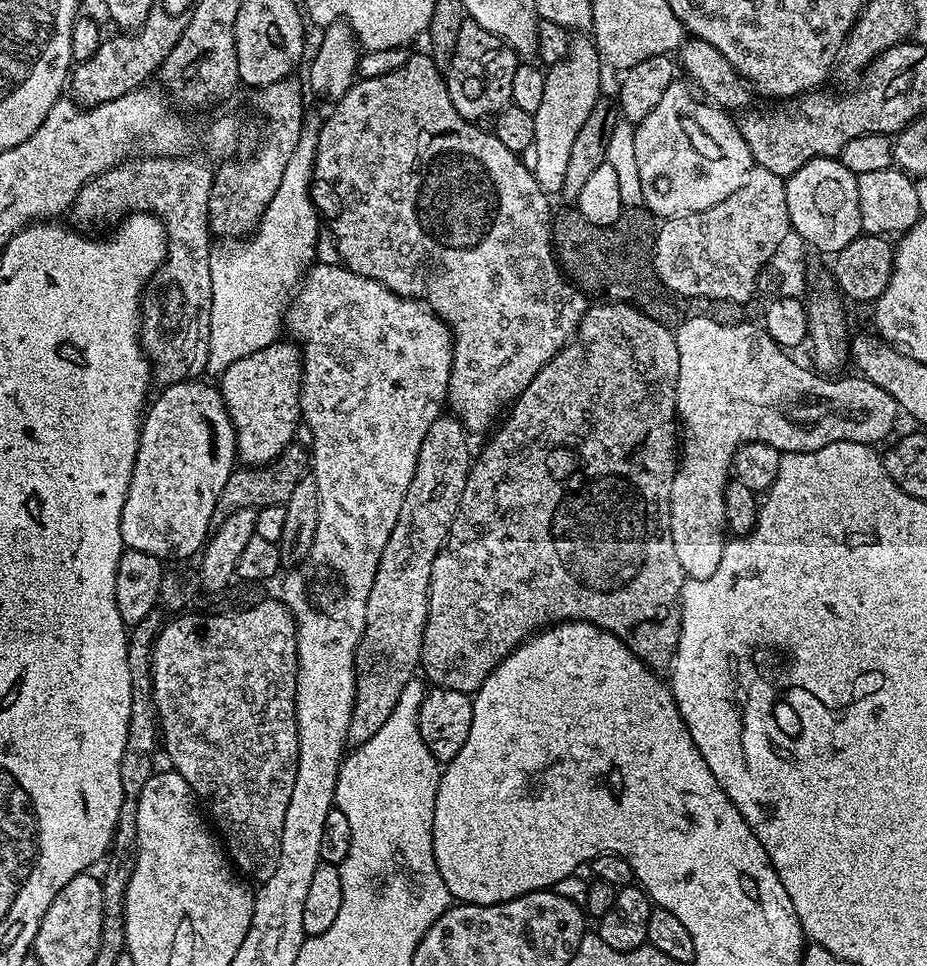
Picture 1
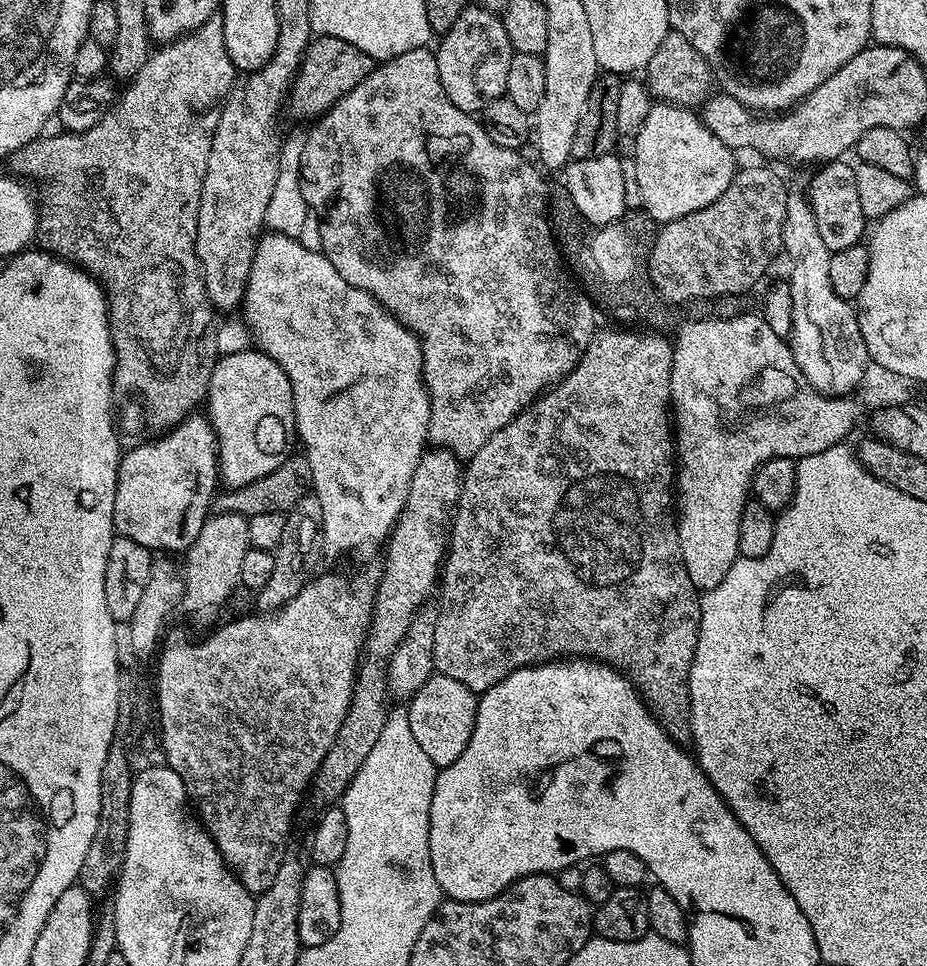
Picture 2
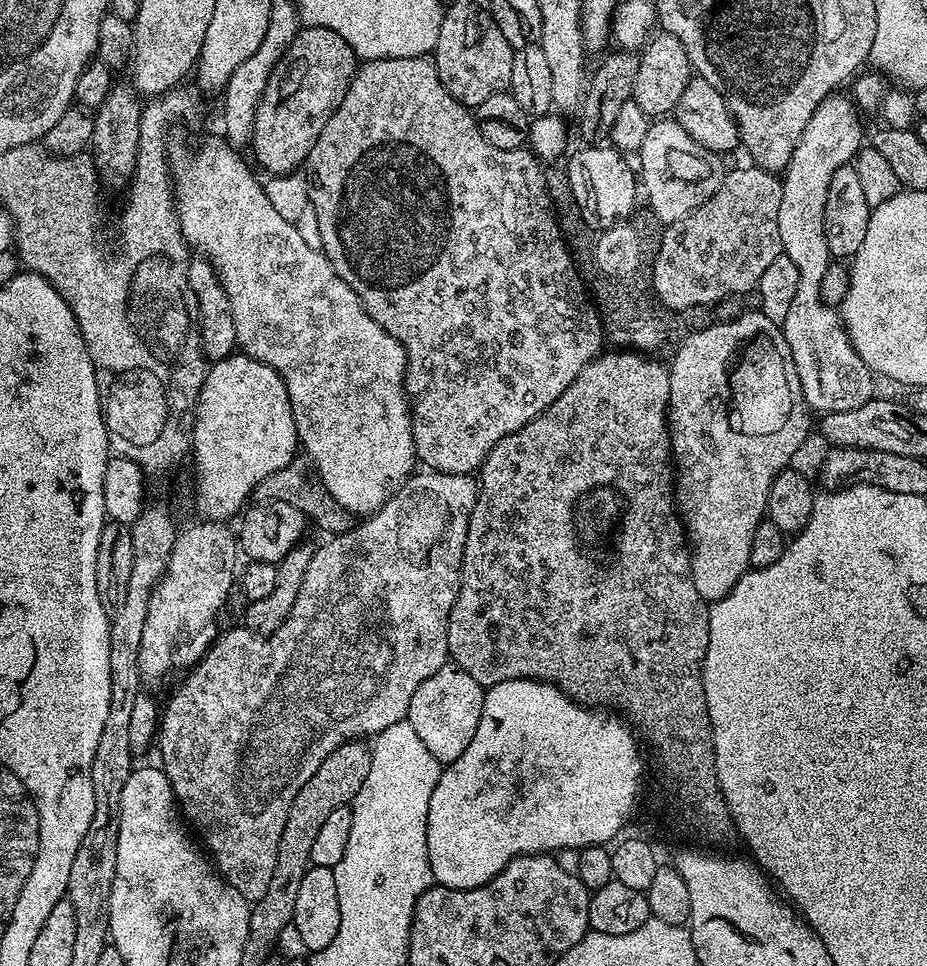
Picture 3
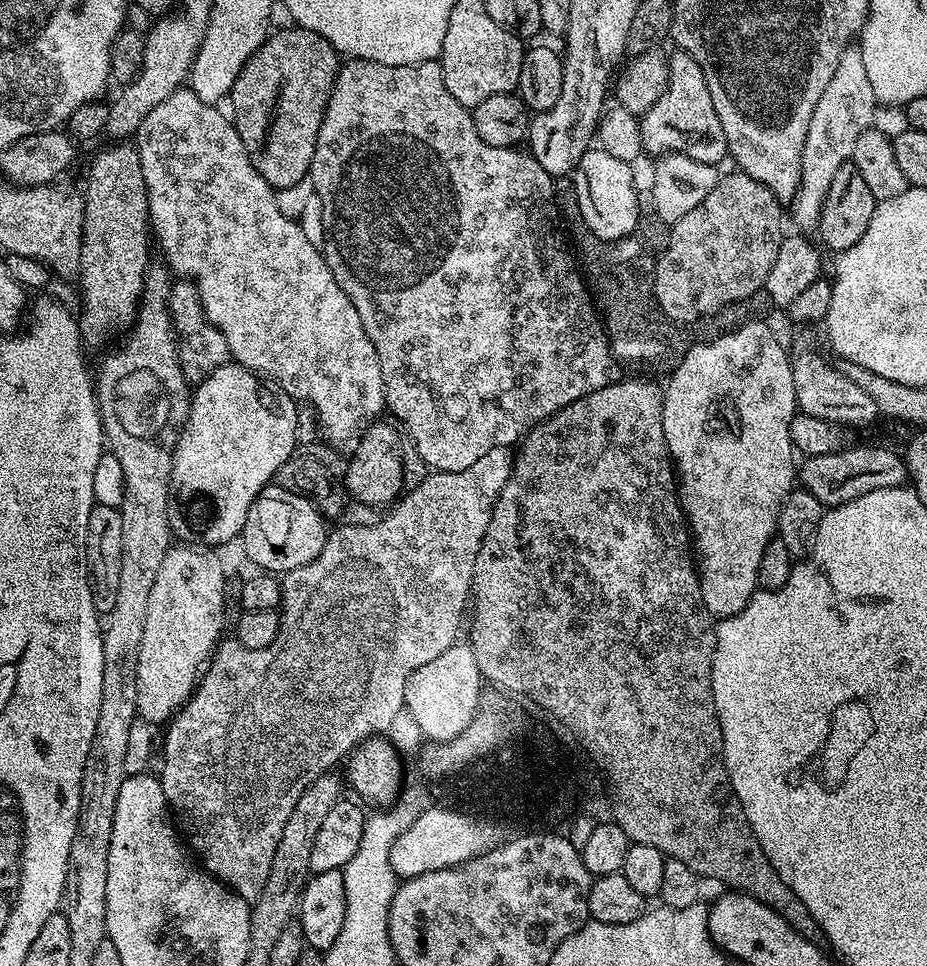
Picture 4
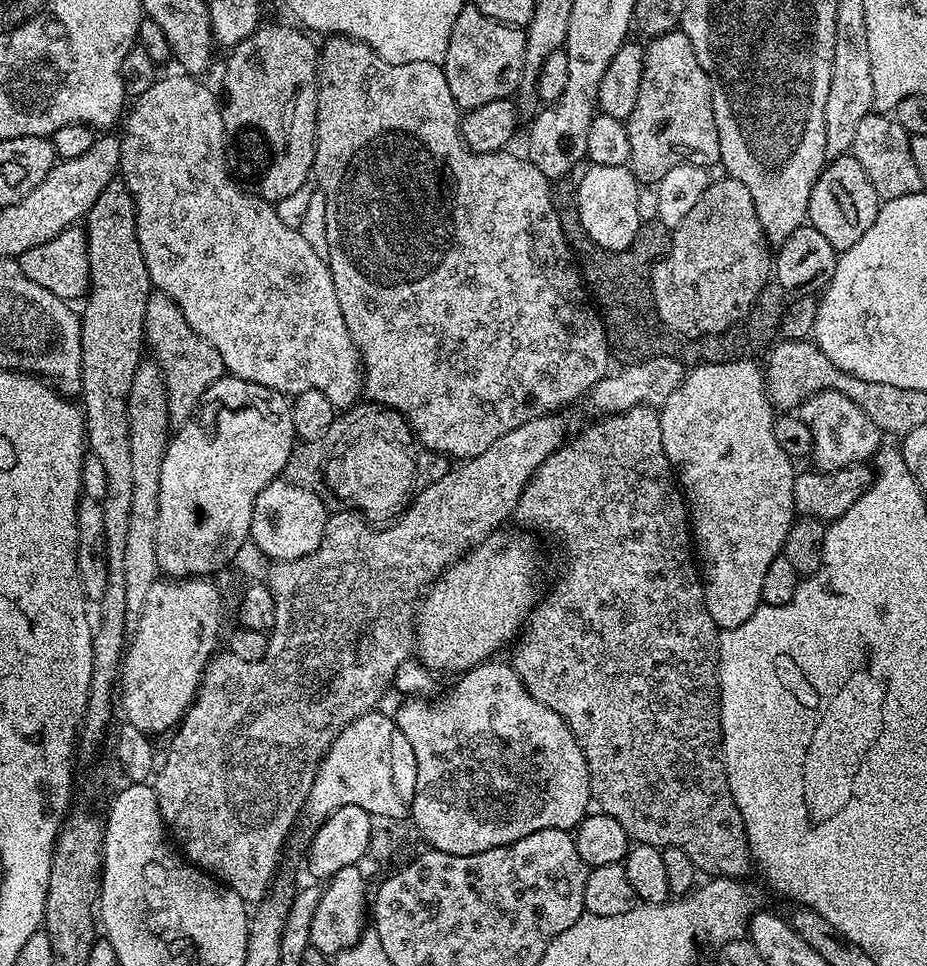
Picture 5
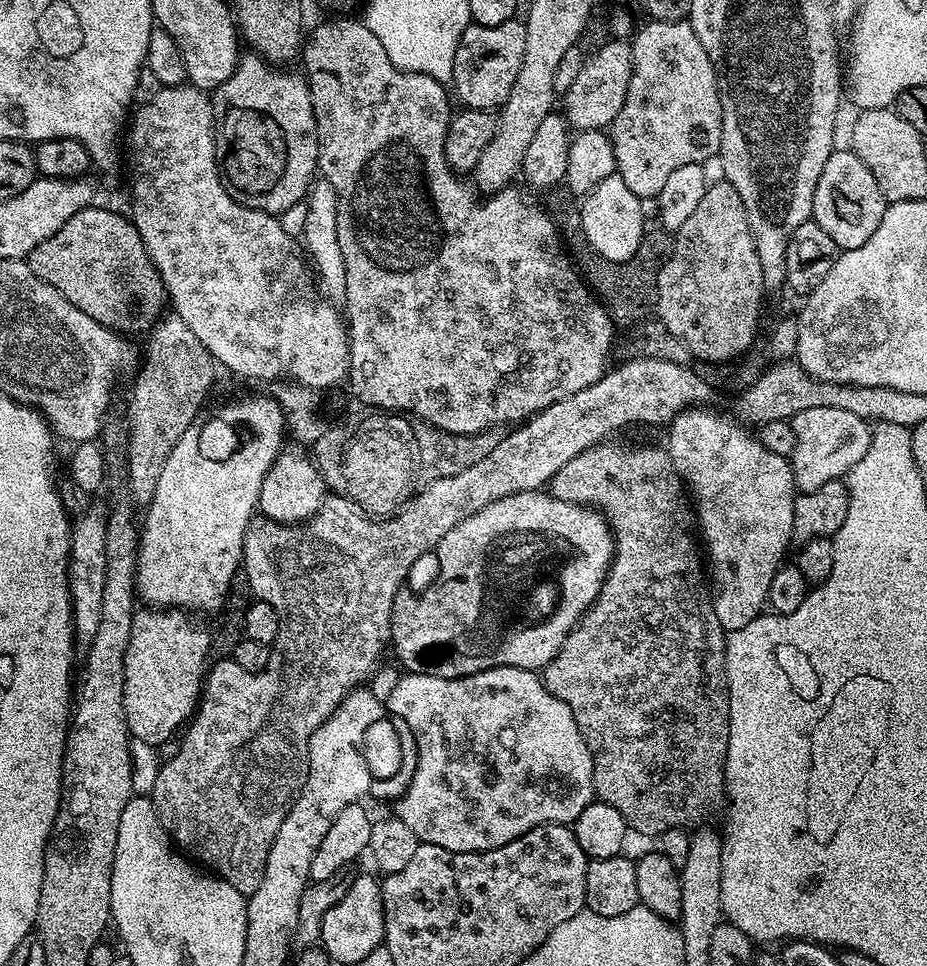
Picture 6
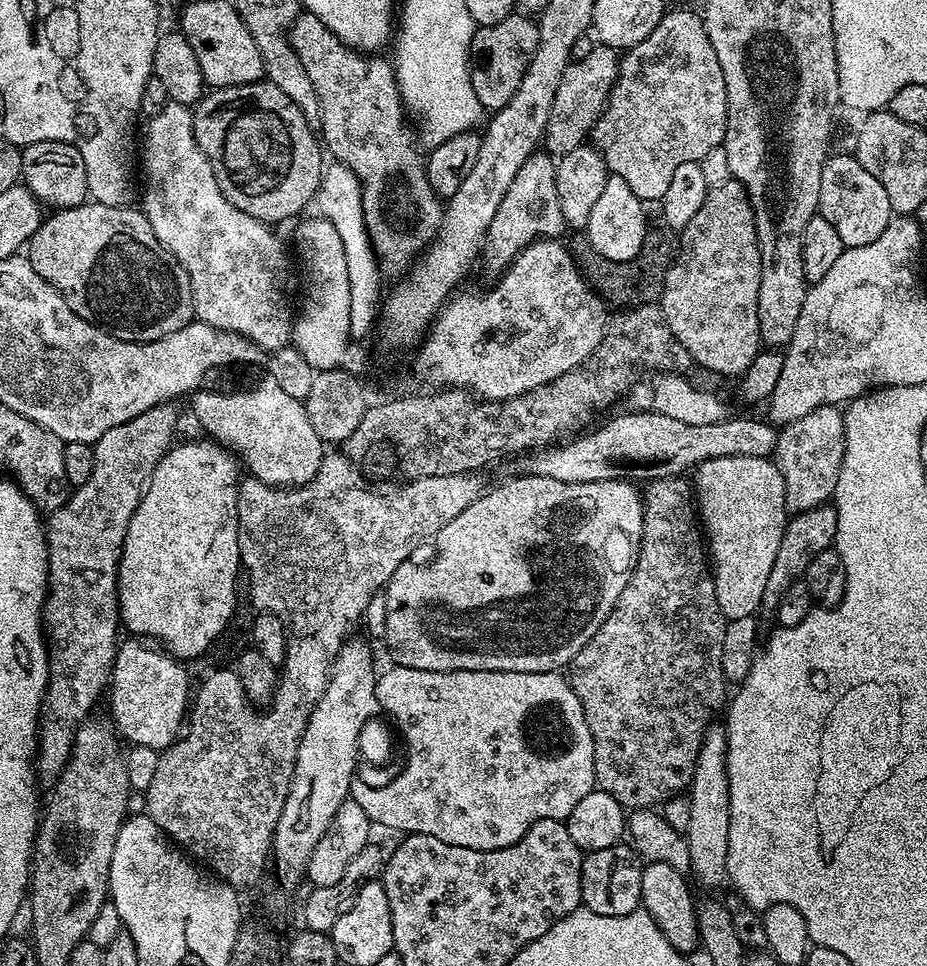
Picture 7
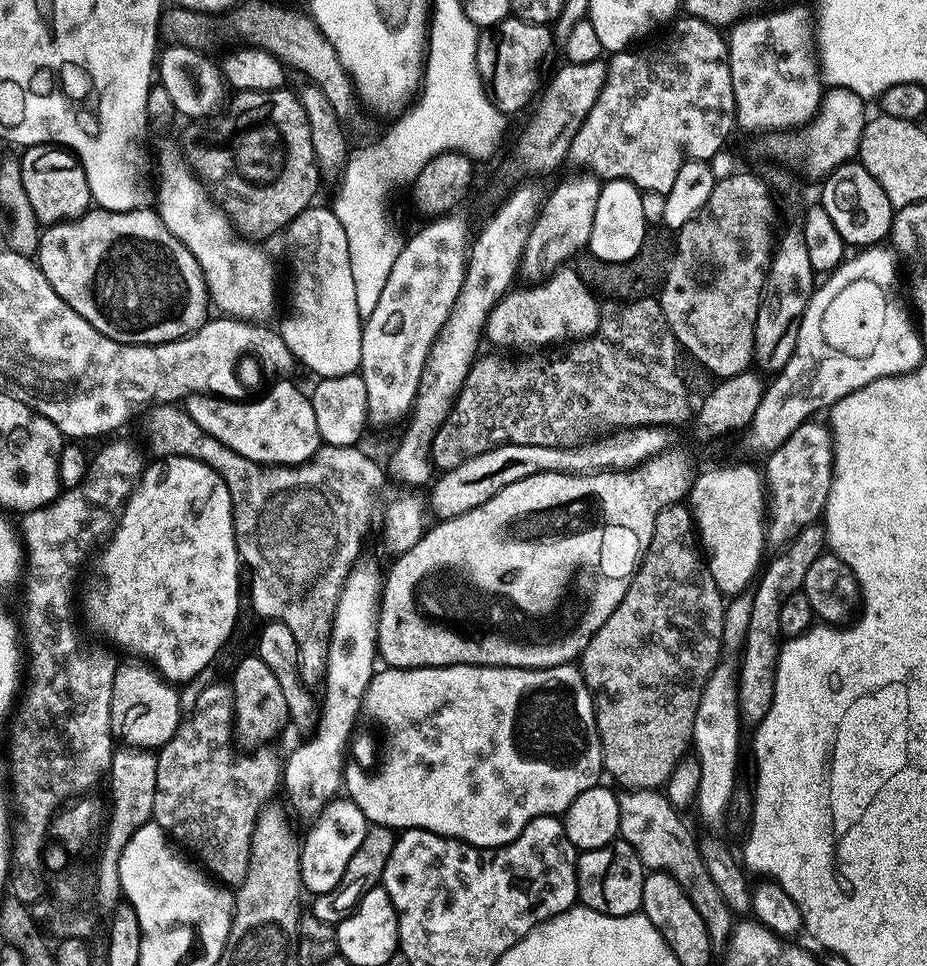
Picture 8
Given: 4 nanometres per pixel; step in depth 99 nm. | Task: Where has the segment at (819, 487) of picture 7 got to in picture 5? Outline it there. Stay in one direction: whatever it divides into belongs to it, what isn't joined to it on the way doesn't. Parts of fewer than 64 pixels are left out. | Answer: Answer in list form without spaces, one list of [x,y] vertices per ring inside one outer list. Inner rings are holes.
[[[832,388],[825,392],[815,392],[810,398],[803,400],[798,414],[802,418],[802,422],[806,422],[806,426],[810,426],[810,434],[812,435],[811,459],[816,460],[815,467],[819,471],[829,472],[830,470],[838,470],[842,466],[871,461],[882,447],[880,428],[874,426],[874,422],[870,418],[866,418],[866,410],[854,406],[854,402],[850,402],[850,398],[846,398],[846,394],[835,392]]]

